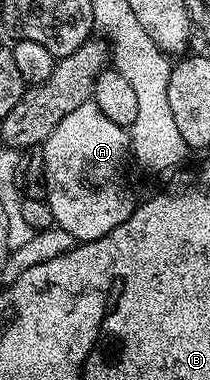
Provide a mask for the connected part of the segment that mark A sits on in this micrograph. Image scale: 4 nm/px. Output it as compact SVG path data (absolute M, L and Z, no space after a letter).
M95 102L78 104L42 145L44 193L52 221L70 232L77 243L98 240L106 232L114 232L136 211L137 199L128 195L128 182L124 179L124 169L130 163L129 131L109 120Z

